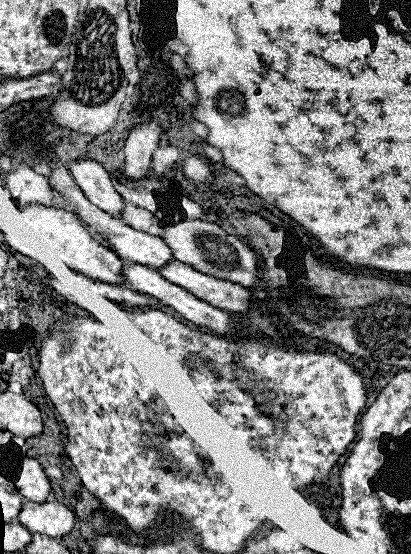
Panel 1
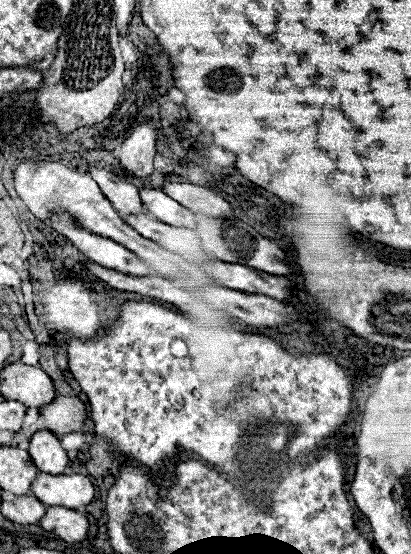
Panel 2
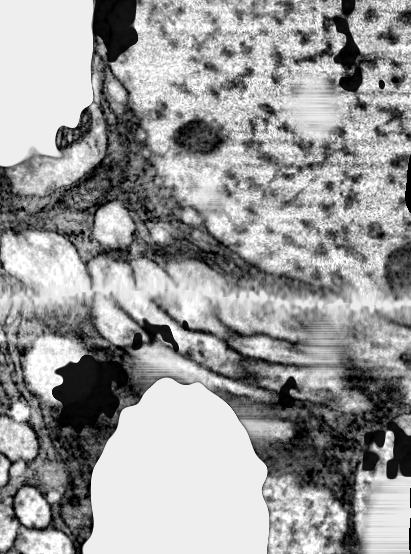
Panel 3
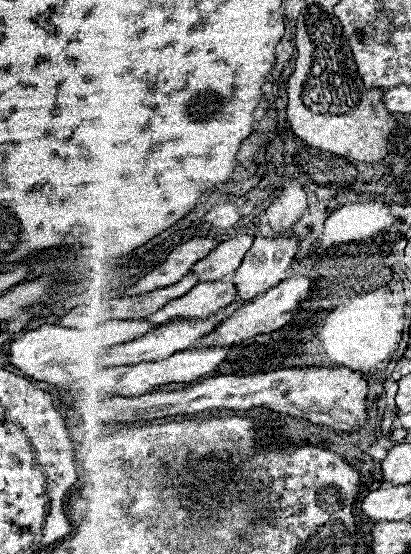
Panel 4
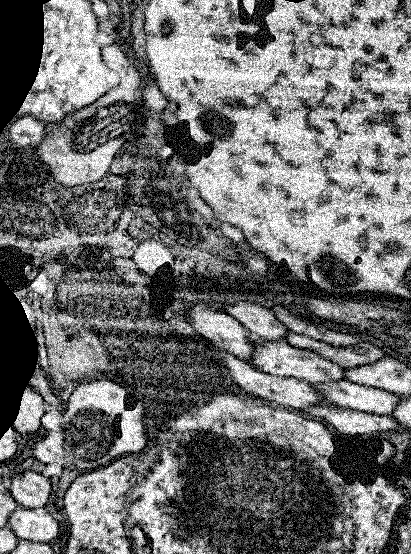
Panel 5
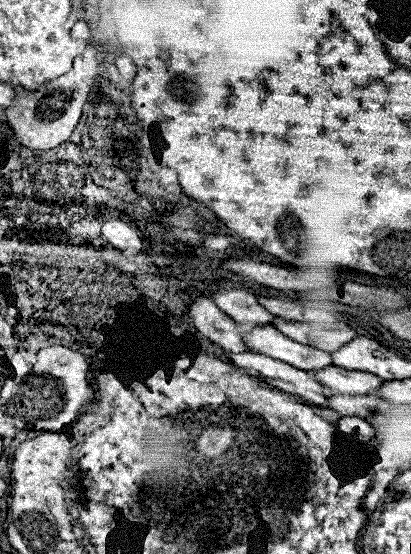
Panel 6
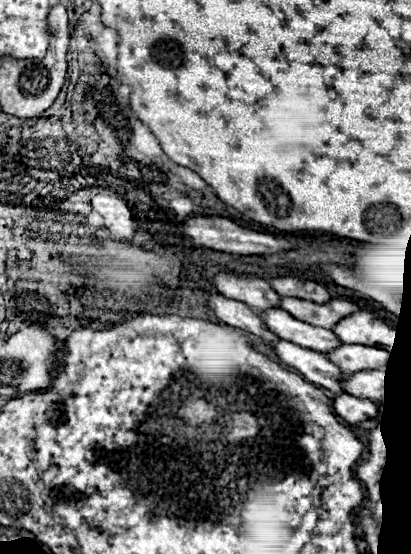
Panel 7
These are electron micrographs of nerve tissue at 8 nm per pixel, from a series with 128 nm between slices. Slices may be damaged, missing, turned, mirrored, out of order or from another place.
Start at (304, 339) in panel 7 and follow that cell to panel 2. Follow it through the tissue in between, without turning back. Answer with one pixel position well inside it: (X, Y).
(182, 241)

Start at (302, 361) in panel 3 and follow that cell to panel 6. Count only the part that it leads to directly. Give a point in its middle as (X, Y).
(362, 354)

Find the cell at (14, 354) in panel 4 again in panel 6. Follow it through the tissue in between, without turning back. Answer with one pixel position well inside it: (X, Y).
(401, 393)

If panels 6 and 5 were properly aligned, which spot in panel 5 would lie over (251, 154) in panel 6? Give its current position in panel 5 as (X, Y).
(281, 183)

